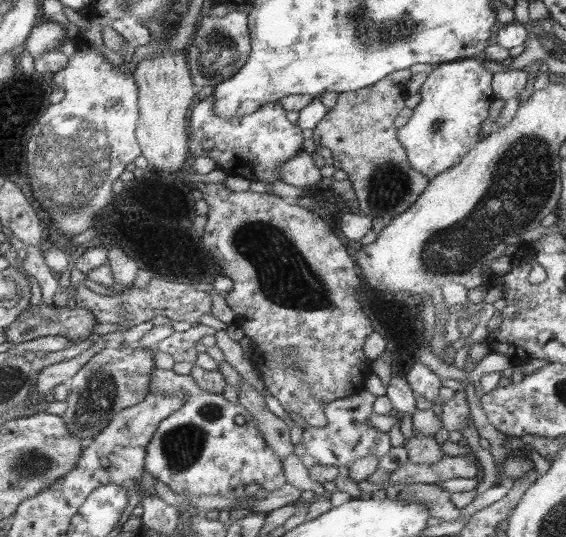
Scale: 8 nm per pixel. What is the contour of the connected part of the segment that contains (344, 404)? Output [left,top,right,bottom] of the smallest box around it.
[298,389,392,468]

